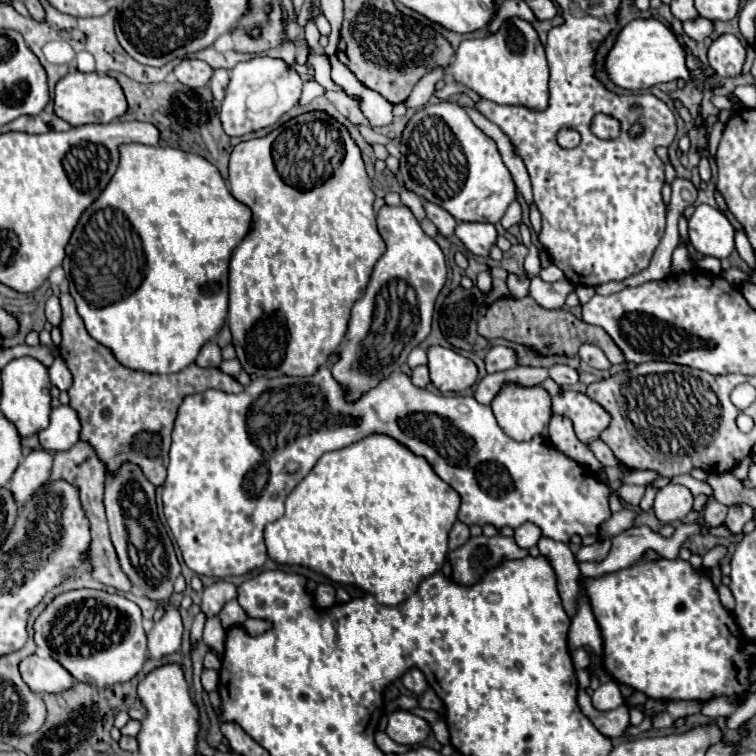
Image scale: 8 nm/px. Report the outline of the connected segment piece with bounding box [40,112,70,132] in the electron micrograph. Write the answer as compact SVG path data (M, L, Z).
M42 112L40 116L42 116L42 120L48 124L48 128L52 128L52 130L56 130L56 132L58 132L58 130L70 130L70 124L64 122L64 120L60 120L60 118L54 116L52 112L50 112L50 114L48 114L48 112Z

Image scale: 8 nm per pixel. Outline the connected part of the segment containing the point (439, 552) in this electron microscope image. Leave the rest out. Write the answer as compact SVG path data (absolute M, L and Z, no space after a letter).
M372 434L372 436L366 436L364 440L354 442L354 444L346 446L346 448L342 448L342 450L326 452L316 462L316 466L310 470L310 474L286 498L286 512L284 512L284 516L264 528L264 540L266 540L268 556L274 562L278 562L278 564L304 566L304 568L310 568L310 570L314 570L318 574L324 574L332 582L338 582L338 584L356 584L366 594L374 596L378 604L398 606L400 602L408 600L418 590L418 586L422 584L422 580L426 580L428 576L432 576L432 574L436 574L436 572L442 570L442 566L446 562L446 554L448 554L448 532L450 532L452 524L456 522L458 508L460 508L460 496L458 496L458 492L450 484L446 484L444 480L440 480L424 458L414 456L408 448L404 448L402 444L398 444L396 440L392 440L390 436Z

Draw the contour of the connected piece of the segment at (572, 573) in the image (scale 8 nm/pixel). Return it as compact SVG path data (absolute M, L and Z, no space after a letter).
M540 538L538 542L540 554L550 562L556 580L558 580L558 592L562 596L562 604L568 612L568 616L574 614L574 598L578 596L578 564L574 560L574 554L570 552L568 544L556 542L550 538Z

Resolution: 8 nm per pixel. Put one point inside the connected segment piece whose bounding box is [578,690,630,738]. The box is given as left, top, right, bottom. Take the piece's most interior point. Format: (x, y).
(612, 723)

